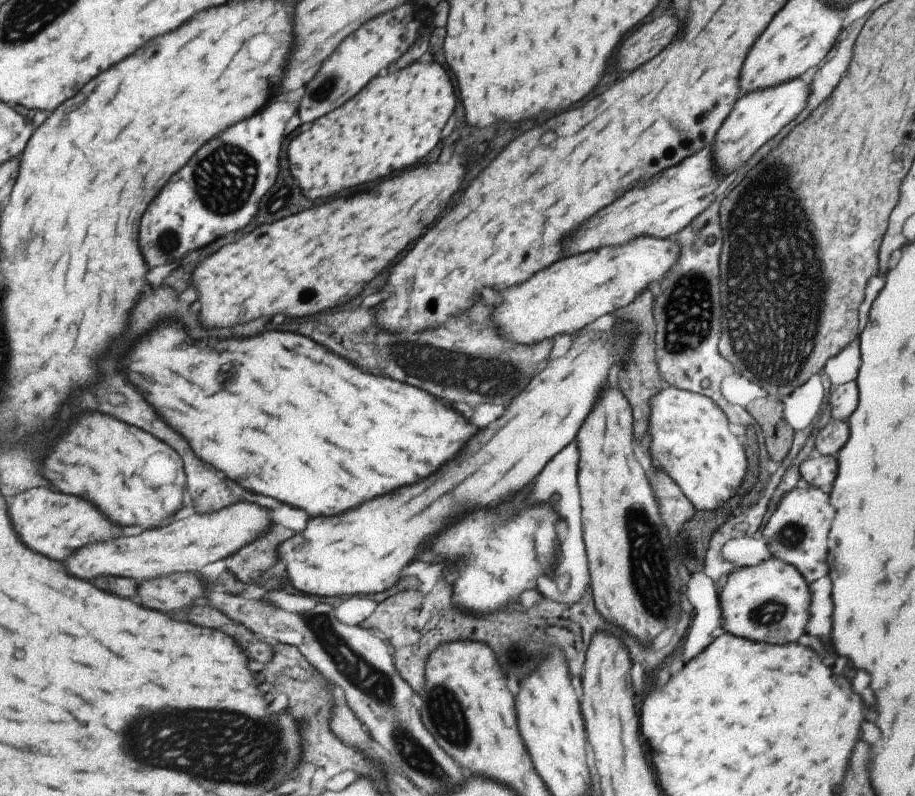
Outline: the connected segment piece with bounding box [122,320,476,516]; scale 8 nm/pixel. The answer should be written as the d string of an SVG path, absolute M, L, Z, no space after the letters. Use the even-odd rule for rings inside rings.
M166 320L166 322L158 324L158 328L154 328L150 334L140 336L136 342L132 342L122 364L124 364L122 374L126 376L126 380L142 392L146 402L154 408L154 412L170 428L180 432L180 436L190 444L190 448L194 450L194 454L200 460L204 460L206 464L214 466L220 472L226 472L226 476L230 480L234 480L236 484L242 484L242 488L248 488L252 492L258 490L264 496L272 496L280 502L302 508L310 516L320 516L320 514L334 516L334 514L350 510L374 496L392 492L394 488L400 488L404 484L414 484L414 482L430 476L442 464L452 460L456 456L456 452L464 446L464 442L468 442L468 438L474 436L474 432L476 432L476 428L470 426L460 414L456 414L450 406L438 402L428 392L406 386L402 382L390 380L390 378L386 380L384 376L374 376L374 374L362 372L360 368L352 366L348 360L322 348L320 344L314 344L310 338L304 338L298 332L272 332L270 330L270 332L256 334L252 338L226 338L226 340L218 340L214 344L214 348L206 350L186 334L186 330L180 322Z

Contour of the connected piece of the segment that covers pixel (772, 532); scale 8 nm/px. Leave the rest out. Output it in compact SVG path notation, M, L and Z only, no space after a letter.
M812 485L806 488L795 486L779 500L760 531L767 542L767 549L772 558L783 560L794 566L806 582L814 582L828 574L826 556L828 556L828 532L834 520L836 510L830 506L830 496Z

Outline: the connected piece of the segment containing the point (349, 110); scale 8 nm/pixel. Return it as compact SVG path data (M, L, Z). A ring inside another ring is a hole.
M413 62L392 74L376 76L352 100L348 100L338 110L318 118L310 130L298 134L290 142L287 146L290 172L298 180L304 196L312 200L330 198L334 194L340 194L342 190L386 178L392 172L418 164L422 158L430 154L430 150L438 146L442 138L442 128L446 126L446 120L450 120L454 106L456 106L456 96L452 80L448 72L436 62L426 62L426 64Z

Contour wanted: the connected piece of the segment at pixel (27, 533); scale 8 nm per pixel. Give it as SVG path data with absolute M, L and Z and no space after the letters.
M32 488L22 494L16 494L8 512L12 514L12 524L20 540L28 548L54 560L66 560L74 550L86 544L122 536L122 526L108 520L94 504L90 508L88 500L78 496L68 496L50 488Z

